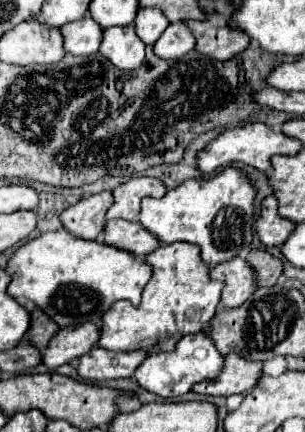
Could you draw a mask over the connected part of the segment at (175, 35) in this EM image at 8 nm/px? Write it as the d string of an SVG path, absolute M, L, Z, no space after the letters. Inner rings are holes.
M173 22L153 48L159 58L181 58L195 48L195 36L185 22Z

